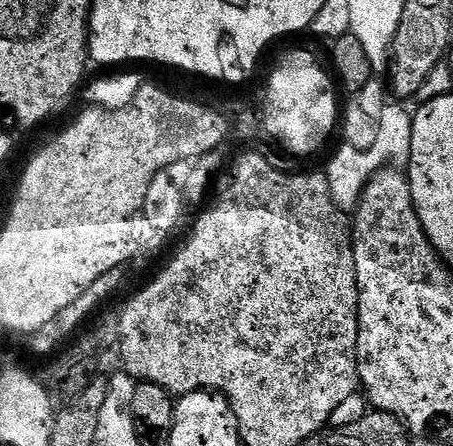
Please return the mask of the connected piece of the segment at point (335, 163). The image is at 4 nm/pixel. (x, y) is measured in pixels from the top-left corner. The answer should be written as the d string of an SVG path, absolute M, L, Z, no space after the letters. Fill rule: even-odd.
M394 101L384 109L384 113L380 116L380 133L373 145L368 145L368 149L342 145L342 148L331 157L330 164L324 168L332 201L341 211L353 213L358 210L358 202L362 200L364 189L376 172L383 170L387 165L402 169L409 164L414 116L401 106L405 107L401 102Z

